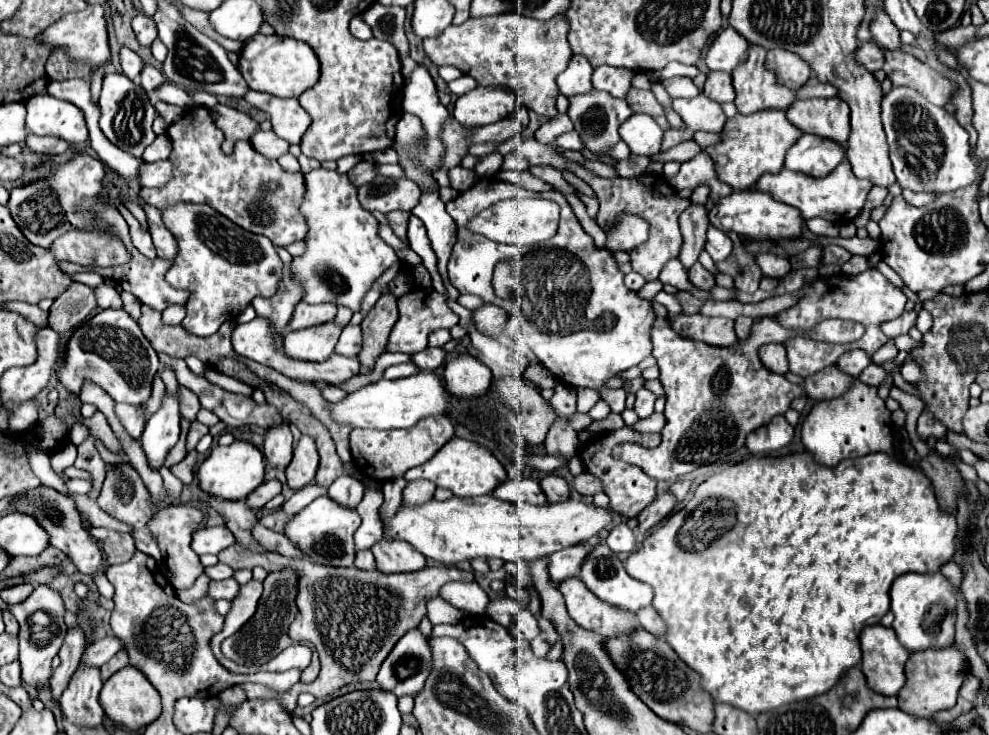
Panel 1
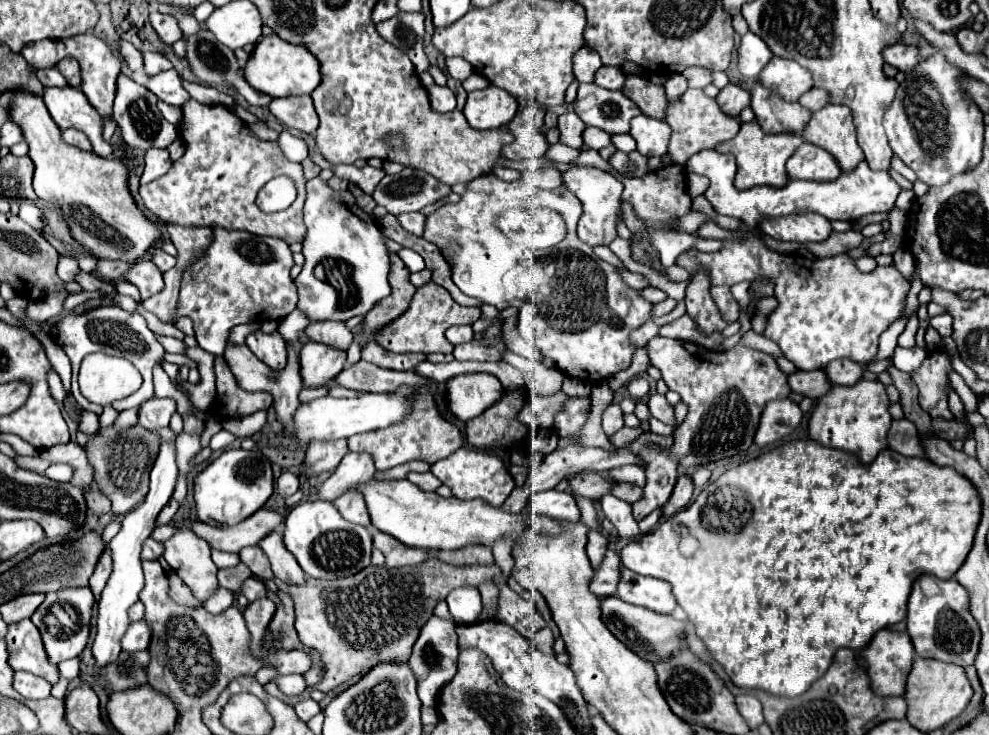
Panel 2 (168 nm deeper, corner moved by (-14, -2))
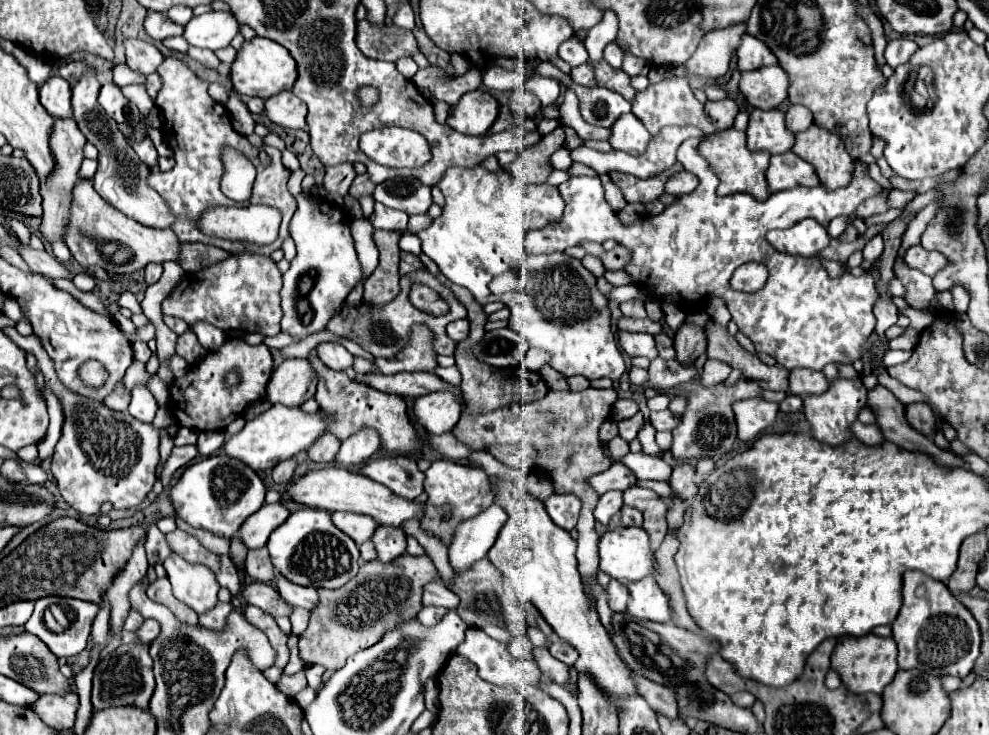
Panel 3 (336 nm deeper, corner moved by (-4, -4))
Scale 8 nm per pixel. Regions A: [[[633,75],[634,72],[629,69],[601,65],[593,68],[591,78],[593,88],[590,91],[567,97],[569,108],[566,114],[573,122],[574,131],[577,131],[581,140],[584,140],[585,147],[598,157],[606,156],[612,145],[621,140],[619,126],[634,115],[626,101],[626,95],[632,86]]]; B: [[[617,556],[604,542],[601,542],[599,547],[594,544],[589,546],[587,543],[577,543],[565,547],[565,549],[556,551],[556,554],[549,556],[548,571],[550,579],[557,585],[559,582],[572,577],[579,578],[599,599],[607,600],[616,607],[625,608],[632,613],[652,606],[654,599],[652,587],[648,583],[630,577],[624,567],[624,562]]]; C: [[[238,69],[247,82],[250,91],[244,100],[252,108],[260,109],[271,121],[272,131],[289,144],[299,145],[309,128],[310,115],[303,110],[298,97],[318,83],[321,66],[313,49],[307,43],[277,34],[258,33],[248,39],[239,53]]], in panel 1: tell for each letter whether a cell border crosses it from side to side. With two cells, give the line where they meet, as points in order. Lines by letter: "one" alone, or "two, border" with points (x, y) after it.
A: two, border (593, 88), (609, 92), (625, 99)
B: two, border (591, 546), (590, 551), (580, 566), (578, 577)
C: two, border (250, 90), (268, 92), (280, 97), (297, 98)

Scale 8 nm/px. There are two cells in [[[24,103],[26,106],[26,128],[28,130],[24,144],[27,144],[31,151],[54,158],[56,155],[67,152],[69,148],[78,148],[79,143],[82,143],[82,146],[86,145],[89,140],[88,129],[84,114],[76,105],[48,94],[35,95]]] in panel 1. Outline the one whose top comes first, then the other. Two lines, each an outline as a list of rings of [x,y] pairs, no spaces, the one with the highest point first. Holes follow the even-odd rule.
[[[48,94],[35,95],[24,103],[28,132],[66,139],[74,148],[79,143],[86,145],[88,129],[84,114],[76,105]]]
[[[28,132],[27,138],[24,141],[27,147],[41,155],[48,155],[49,158],[54,158],[56,155],[61,155],[73,148],[66,139],[60,139],[53,136],[38,136]]]

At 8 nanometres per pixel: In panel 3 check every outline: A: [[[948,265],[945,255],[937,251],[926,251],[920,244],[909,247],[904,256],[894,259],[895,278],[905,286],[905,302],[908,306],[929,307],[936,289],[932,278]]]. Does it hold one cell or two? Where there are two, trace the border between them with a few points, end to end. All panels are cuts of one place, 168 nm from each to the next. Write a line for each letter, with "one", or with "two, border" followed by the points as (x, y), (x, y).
A: two, border (903, 257), (909, 266), (920, 270), (931, 278)

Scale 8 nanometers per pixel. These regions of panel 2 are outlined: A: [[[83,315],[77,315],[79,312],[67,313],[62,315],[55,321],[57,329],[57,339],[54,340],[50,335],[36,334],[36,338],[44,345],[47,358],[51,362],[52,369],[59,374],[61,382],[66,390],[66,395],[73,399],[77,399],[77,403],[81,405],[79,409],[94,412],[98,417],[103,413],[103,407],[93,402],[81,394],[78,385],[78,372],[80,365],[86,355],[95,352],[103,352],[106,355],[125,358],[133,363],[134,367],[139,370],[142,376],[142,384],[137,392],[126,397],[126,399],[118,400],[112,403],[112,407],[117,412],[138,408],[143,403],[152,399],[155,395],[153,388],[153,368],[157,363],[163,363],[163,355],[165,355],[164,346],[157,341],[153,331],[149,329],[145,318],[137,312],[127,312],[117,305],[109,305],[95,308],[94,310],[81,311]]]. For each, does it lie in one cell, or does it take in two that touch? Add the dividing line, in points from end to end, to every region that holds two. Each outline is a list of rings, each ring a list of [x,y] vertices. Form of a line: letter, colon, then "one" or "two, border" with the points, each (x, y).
A: two, border (56, 340), (71, 365), (71, 380), (69, 383), (69, 393), (71, 396)

